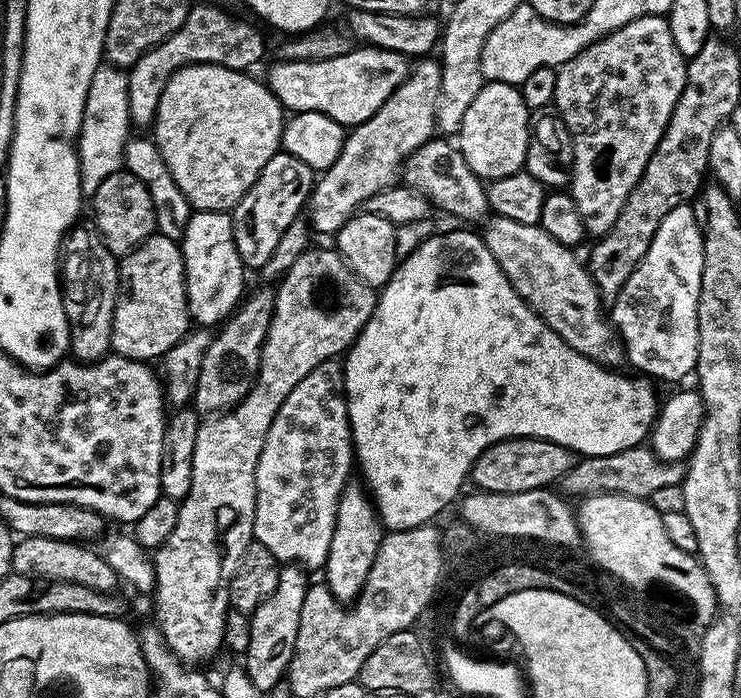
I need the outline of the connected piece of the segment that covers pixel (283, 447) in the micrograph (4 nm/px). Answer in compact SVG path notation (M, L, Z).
M333 358L314 366L274 414L270 434L262 446L256 471L256 509L254 510L255 543L266 546L274 558L284 564L298 564L305 570L323 569L330 554L330 538L334 538L334 522L340 495L349 483L348 471L354 468L352 427L348 421L348 403L344 397L344 369L339 359Z

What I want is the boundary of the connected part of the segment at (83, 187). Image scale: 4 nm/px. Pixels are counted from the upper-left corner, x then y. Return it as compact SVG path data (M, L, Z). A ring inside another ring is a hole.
M102 66L90 82L80 134L75 139L76 150L80 153L80 190L85 197L92 197L98 186L110 178L110 174L124 168L124 147L130 139L128 128L130 129L130 98L127 71Z

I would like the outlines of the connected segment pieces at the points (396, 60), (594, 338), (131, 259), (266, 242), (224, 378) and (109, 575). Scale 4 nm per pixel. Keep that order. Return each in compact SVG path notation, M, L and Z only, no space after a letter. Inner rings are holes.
M367 46L353 47L351 52L322 62L280 60L269 70L266 83L278 102L289 113L321 112L334 122L355 126L366 122L374 110L394 94L394 90L408 77L409 57Z
M493 215L483 221L484 245L494 254L494 262L506 274L510 286L532 309L578 354L590 358L609 370L616 370L625 363L624 344L620 333L606 315L598 290L590 278L585 261L575 255L558 238L550 238L539 224L514 222L510 218Z
M159 234L146 238L129 256L119 261L120 285L112 315L111 351L145 362L163 358L190 331L184 259L179 243Z
M278 151L274 154L274 158L270 158L270 162L266 162L266 166L262 170L262 174L258 174L254 186L250 186L250 190L230 213L234 230L234 246L238 246L238 258L242 258L245 269L258 270L262 266L266 266L266 258L270 258L270 254L274 254L274 246L278 246L278 238L282 238L282 234L286 234L286 226L290 226L290 222L294 222L305 211L308 198L312 194L313 183L312 168L306 166L306 162L298 162L298 158L294 158L289 152Z
M260 287L264 288L256 288L253 292L251 289L241 299L236 311L219 325L220 333L209 339L206 354L202 354L196 393L191 398L191 403L201 414L227 412L229 408L240 404L244 395L256 385L256 376L260 372L260 355L264 349L264 339L270 330L276 305L276 288Z
M21 536L12 545L12 571L33 578L78 582L78 586L90 586L90 590L111 592L118 584L115 570L106 558L96 549L87 548L87 543L58 538L38 538Z

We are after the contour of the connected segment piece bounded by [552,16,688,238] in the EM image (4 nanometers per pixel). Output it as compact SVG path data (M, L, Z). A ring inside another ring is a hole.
M664 16L634 18L634 22L626 22L626 26L614 30L609 36L595 40L593 44L586 46L586 50L582 50L574 58L570 58L570 62L560 65L556 74L556 85L552 98L556 112L562 118L562 122L566 122L566 130L573 136L570 191L578 206L578 214L582 214L584 230L589 237L599 238L606 235L610 226L614 226L614 218L618 218L618 214L622 214L622 206L626 202L630 190L634 190L638 178L642 178L642 170L646 170L646 162L650 162L650 154L654 154L654 150L670 122L670 114L674 114L674 106L686 86L687 69L686 58L678 50L678 46L674 46L674 34L670 34L670 26Z

